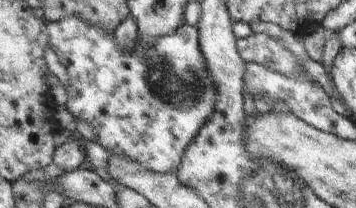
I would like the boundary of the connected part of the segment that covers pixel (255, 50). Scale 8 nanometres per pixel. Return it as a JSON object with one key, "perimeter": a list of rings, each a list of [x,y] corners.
{"perimeter":[[[264,33],[250,34],[242,39],[234,38],[236,51],[244,63],[257,63],[270,71],[292,75],[306,73],[301,61],[289,52],[282,43]]]}

